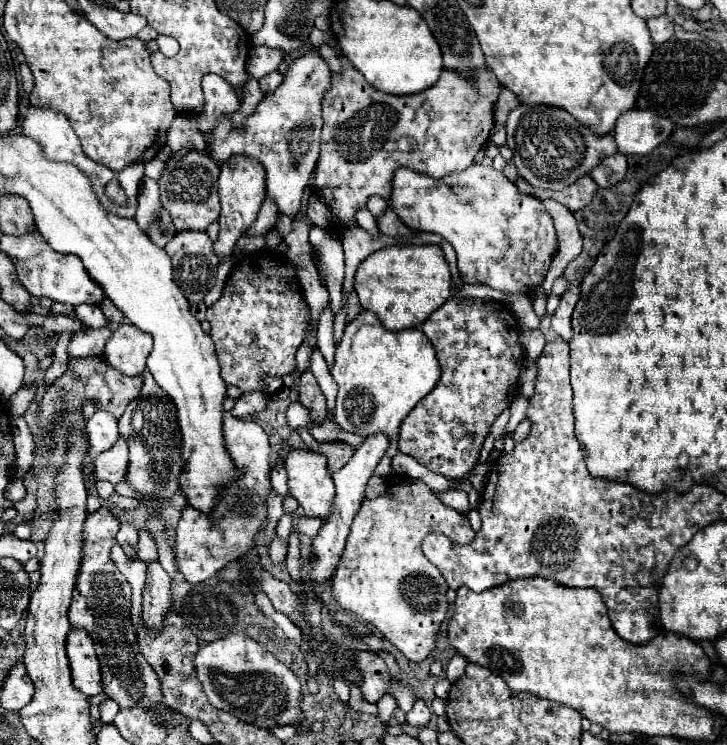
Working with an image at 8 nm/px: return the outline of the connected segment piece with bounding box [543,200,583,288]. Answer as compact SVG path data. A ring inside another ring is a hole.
M545 200L543 202L545 208L549 210L553 222L555 222L555 230L557 230L557 240L559 240L559 254L553 258L551 268L545 276L543 288L551 288L553 282L563 276L567 264L581 254L583 242L581 242L581 234L577 230L577 222L573 218L573 214L559 202L555 200Z

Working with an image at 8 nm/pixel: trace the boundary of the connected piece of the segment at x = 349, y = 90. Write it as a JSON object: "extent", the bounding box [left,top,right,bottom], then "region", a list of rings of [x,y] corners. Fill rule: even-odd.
{"extent":[315,54,501,234],"region":[[[337,54],[341,62],[341,72],[331,72],[331,88],[323,98],[323,132],[321,132],[321,152],[315,168],[315,194],[325,198],[331,210],[331,230],[341,234],[347,228],[357,226],[355,214],[367,206],[371,196],[389,198],[391,196],[391,178],[393,170],[407,166],[417,172],[429,174],[433,178],[443,178],[451,172],[461,172],[475,162],[477,150],[487,142],[493,128],[493,104],[497,102],[501,84],[487,72],[479,74],[475,86],[463,82],[459,74],[443,72],[437,84],[429,90],[411,94],[411,96],[393,96],[375,90],[365,82],[361,72],[351,66],[349,58]]]}

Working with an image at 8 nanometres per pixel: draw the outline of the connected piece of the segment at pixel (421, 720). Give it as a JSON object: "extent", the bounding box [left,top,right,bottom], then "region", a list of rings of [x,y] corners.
{"extent":[409,700,431,726],"region":[[[421,700],[421,708],[413,708],[409,712],[409,724],[413,724],[413,726],[425,726],[429,722],[429,718],[431,718],[431,710],[423,700]]]}

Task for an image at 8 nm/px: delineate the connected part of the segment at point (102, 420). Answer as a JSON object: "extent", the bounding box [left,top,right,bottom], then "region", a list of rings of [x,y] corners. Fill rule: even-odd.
{"extent":[87,412,119,466],"region":[[[95,412],[91,420],[87,420],[87,430],[95,430],[97,438],[99,440],[89,440],[91,444],[91,460],[89,460],[89,466],[93,464],[95,460],[95,454],[107,450],[111,444],[115,444],[119,440],[119,432],[117,432],[117,420],[111,418],[107,412]]]}

